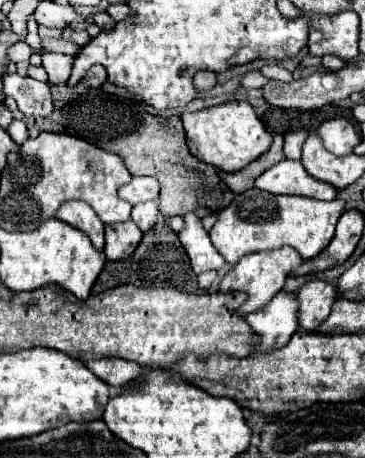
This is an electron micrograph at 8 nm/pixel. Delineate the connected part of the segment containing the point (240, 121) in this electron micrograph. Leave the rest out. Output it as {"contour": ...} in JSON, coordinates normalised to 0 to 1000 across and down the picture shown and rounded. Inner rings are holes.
{"contour":[[[638,218],[540,245],[501,245],[496,262],[507,275],[512,319],[523,336],[611,376],[649,376],[671,367],[682,354],[704,349],[742,319],[748,306],[748,297],[726,284],[682,223]]]}

